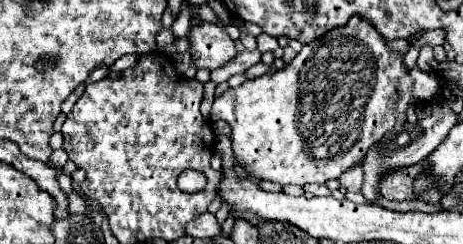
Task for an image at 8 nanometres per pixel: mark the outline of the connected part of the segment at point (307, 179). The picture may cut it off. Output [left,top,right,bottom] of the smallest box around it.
[211,17,441,187]

